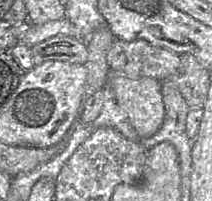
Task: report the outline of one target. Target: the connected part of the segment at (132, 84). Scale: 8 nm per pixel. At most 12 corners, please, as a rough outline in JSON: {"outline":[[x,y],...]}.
{"outline":[[110,69],[108,84],[140,139],[166,117],[161,81]]}

